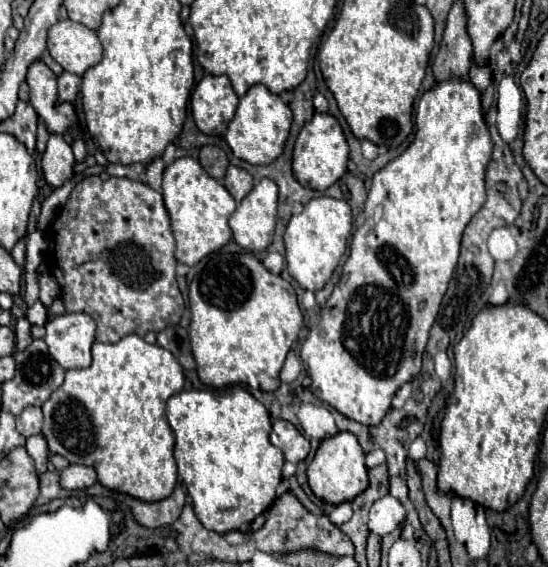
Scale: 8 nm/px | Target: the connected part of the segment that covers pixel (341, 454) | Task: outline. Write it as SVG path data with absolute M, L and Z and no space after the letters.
M337 432L335 436L321 440L319 450L307 468L307 478L313 494L329 504L351 502L357 494L361 494L369 486L369 478L365 466L365 452L361 450L357 436L351 432Z

